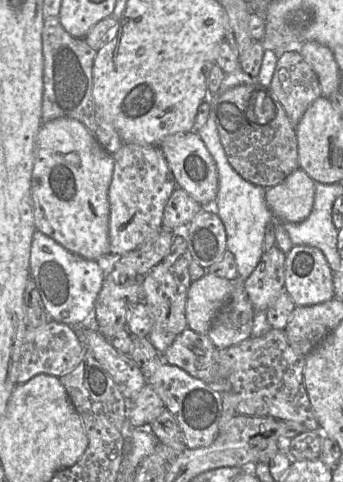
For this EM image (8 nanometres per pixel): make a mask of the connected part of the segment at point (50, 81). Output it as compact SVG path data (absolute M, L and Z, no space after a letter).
M58 16L44 19L42 30L44 61L42 123L69 117L82 122L95 136L97 120L92 95L95 51L84 38L70 35L61 25Z

